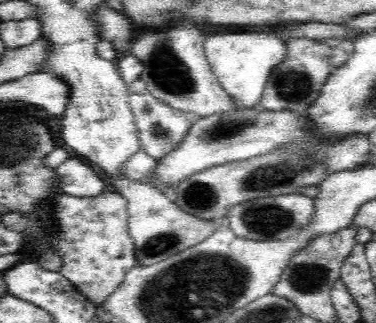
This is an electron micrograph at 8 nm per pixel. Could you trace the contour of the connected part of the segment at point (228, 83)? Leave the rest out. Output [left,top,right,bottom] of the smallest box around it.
[202,34,290,108]

